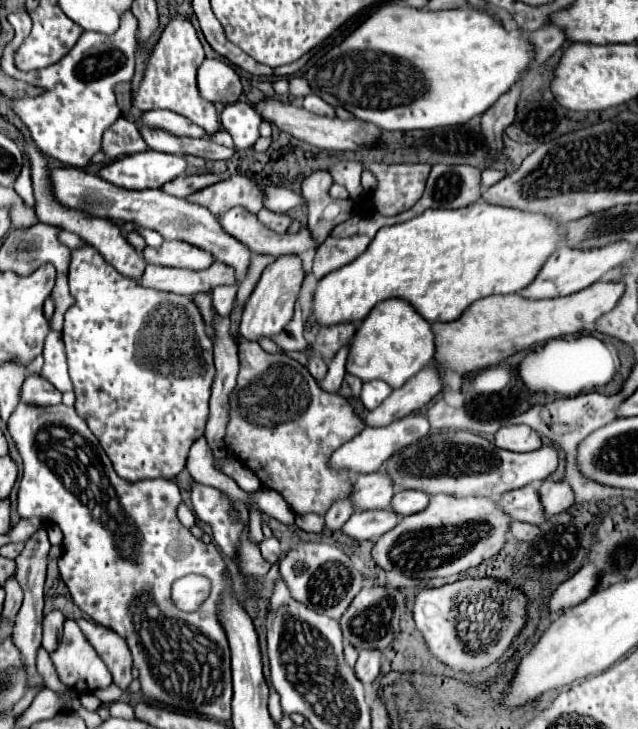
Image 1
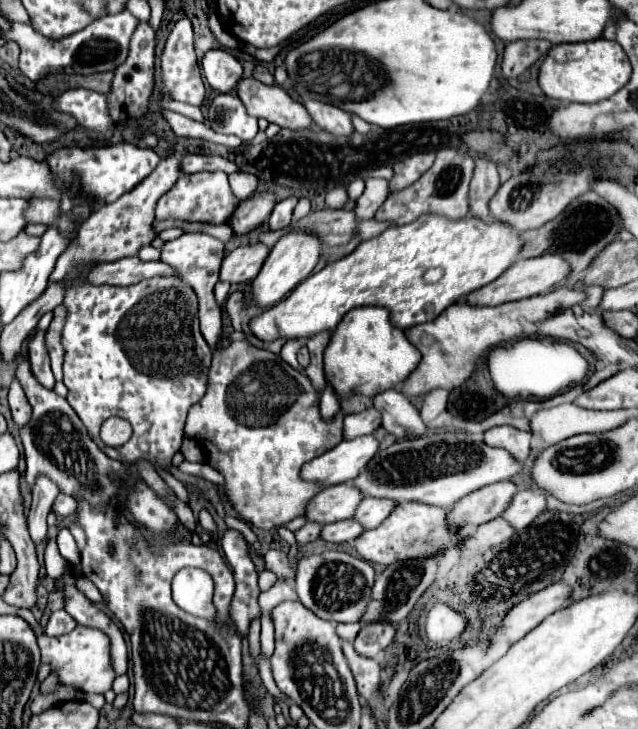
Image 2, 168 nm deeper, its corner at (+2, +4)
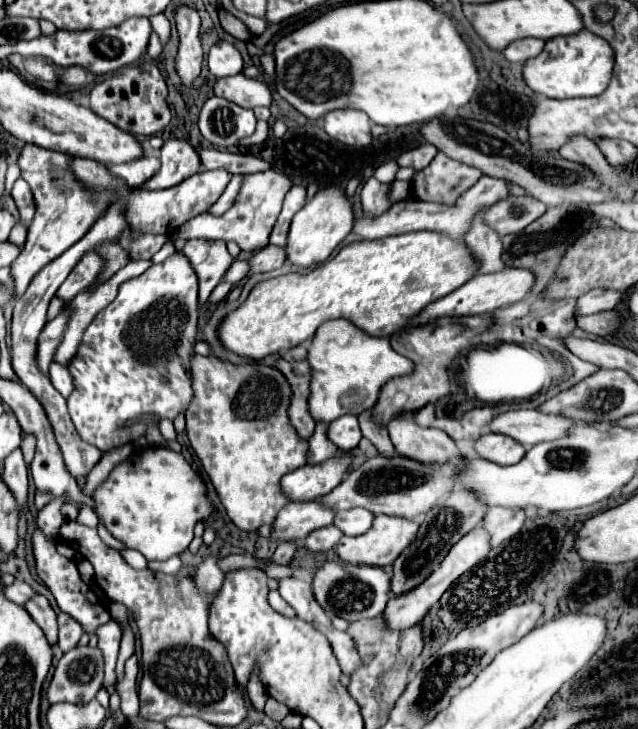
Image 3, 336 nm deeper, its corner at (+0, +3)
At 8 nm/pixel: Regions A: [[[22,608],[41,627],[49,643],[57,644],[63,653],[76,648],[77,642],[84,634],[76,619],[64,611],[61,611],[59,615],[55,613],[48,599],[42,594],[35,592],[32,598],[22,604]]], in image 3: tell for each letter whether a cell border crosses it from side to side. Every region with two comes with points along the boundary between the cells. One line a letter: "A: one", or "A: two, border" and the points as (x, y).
A: two, border (57, 614), (57, 629), (56, 643)

